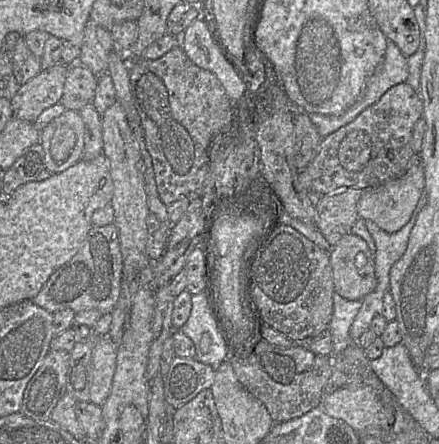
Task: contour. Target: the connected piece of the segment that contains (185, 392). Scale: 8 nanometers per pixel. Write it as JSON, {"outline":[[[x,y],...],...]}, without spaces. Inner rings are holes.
{"outline":[[[175,356],[166,376],[163,376],[166,402],[176,410],[193,399],[200,391],[210,388],[214,377],[215,370],[210,365],[197,361],[194,358]]]}

